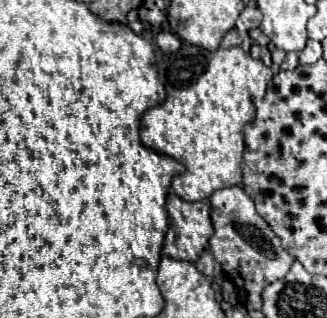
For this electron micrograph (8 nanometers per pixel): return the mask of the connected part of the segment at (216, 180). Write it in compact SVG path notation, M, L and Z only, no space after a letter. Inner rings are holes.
M183 45L177 53L169 53L159 63L159 79L165 85L167 99L143 113L141 117L141 141L157 153L165 153L185 165L185 171L175 175L171 190L185 201L201 201L211 197L217 189L233 187L241 183L241 161L243 161L243 127L255 119L255 97L263 97L273 71L263 61L253 59L239 47L205 51L195 45Z

